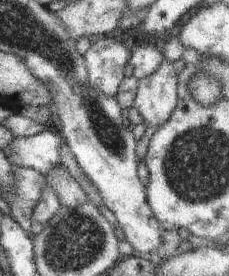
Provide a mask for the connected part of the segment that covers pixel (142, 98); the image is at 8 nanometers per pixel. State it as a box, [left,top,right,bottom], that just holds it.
[133,59,177,127]

